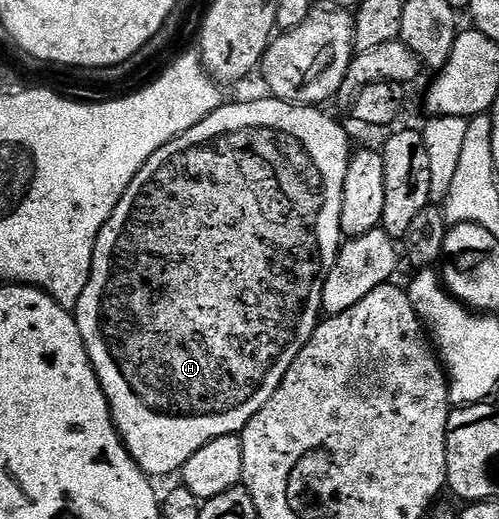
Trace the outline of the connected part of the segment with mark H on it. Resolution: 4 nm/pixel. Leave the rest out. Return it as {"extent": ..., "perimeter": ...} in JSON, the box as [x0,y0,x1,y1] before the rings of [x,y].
{"extent":[73,100,353,479],"perimeter":[[[266,100],[239,101],[236,105],[230,105],[230,103],[220,105],[218,109],[215,109],[205,119],[201,119],[201,123],[197,123],[189,131],[181,134],[180,137],[174,137],[168,145],[158,149],[145,162],[141,167],[141,171],[137,171],[133,183],[129,183],[129,187],[125,191],[125,195],[117,203],[113,215],[109,215],[105,227],[101,227],[101,231],[97,235],[89,283],[85,287],[77,307],[73,310],[73,316],[79,325],[81,339],[87,348],[91,365],[95,368],[95,374],[101,383],[103,394],[107,396],[115,430],[118,431],[119,437],[123,440],[123,446],[127,448],[129,455],[143,468],[144,473],[152,479],[167,477],[170,473],[178,474],[182,470],[183,464],[193,455],[197,455],[197,451],[201,451],[201,447],[205,447],[205,443],[209,443],[218,437],[242,434],[243,428],[249,423],[249,419],[253,419],[253,415],[257,415],[257,411],[261,411],[261,407],[265,407],[265,403],[269,403],[273,391],[277,391],[281,379],[287,374],[287,368],[291,365],[293,354],[300,353],[303,350],[303,345],[313,335],[315,326],[321,320],[323,278],[329,275],[329,271],[335,265],[335,256],[339,254],[341,248],[341,234],[339,231],[341,225],[341,195],[345,187],[345,171],[347,170],[347,162],[351,159],[353,144],[351,145],[350,139],[347,138],[346,131],[333,118],[326,117],[322,113],[324,111],[322,108],[310,105],[293,105],[290,101]]]}

